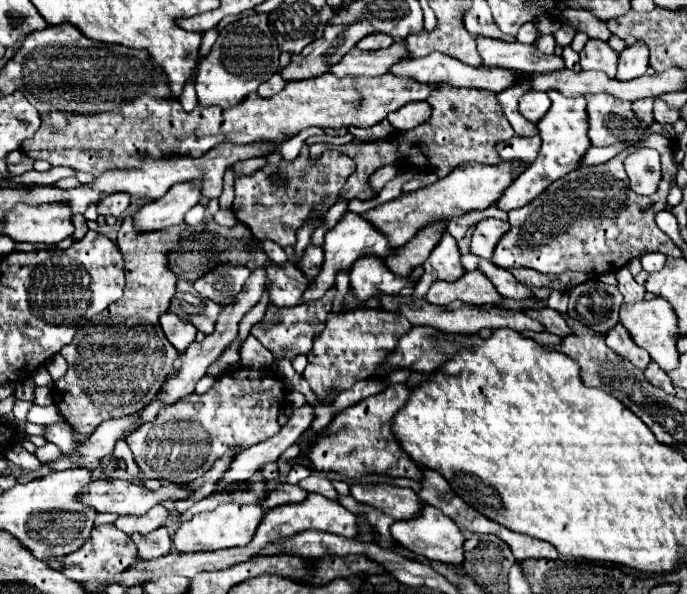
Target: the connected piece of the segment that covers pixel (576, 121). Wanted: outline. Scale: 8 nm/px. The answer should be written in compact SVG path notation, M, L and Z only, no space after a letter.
M547 92L547 96L551 98L553 104L551 104L549 112L537 124L541 140L543 140L539 156L535 158L535 164L527 166L527 170L519 176L519 180L515 180L515 184L511 184L511 188L507 188L507 192L495 204L495 208L503 210L503 212L511 212L515 208L523 208L523 204L531 204L531 200L535 200L535 196L539 196L539 192L543 192L543 188L547 188L551 182L555 182L555 180L563 178L567 172L571 172L583 158L585 150L591 146L589 136L587 136L589 124L587 124L585 98L583 96L567 98L561 92Z

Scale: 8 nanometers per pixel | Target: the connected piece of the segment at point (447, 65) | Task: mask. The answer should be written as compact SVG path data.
M433 52L425 58L409 58L409 60L399 60L397 64L391 66L389 70L393 76L407 76L411 80L419 80L421 84L449 84L449 86L461 86L461 88L485 88L491 92L501 92L509 88L517 78L511 70L505 68L473 68L467 66L451 56L443 56L441 52Z

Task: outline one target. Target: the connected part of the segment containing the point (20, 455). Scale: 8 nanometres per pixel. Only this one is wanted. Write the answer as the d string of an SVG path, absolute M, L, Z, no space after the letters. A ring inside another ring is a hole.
M9 448L7 450L7 460L21 466L21 468L25 468L25 470L29 470L29 472L37 472L43 466L35 454L29 454L23 448Z

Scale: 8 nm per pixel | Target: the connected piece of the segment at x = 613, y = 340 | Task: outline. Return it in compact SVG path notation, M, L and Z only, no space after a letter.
M617 324L615 328L611 328L611 332L607 332L607 346L609 346L611 350L615 350L619 356L627 358L627 360L629 360L633 366L637 366L639 370L645 370L647 364L649 364L649 360L651 360L651 356L649 356L647 352L643 352L643 348L639 348L639 346L631 340L631 336L629 336L629 332L623 328L623 324Z

